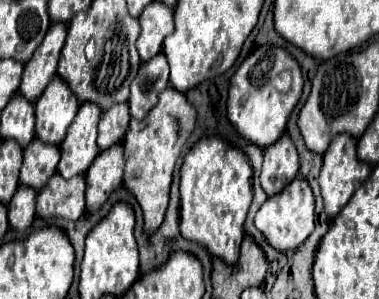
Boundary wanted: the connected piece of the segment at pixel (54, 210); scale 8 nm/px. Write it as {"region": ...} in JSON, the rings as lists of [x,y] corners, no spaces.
{"region":[[[54,173],[38,193],[36,213],[40,217],[62,217],[78,221],[86,213],[84,175],[78,175],[76,179],[64,179],[62,175]]]}

